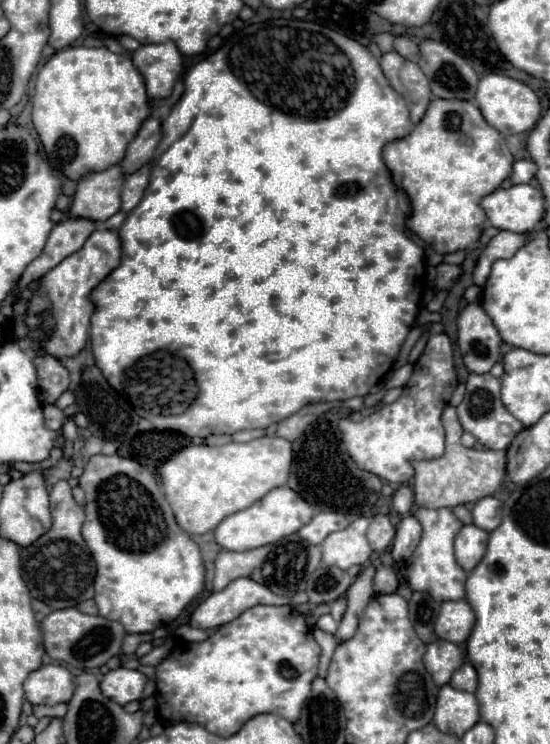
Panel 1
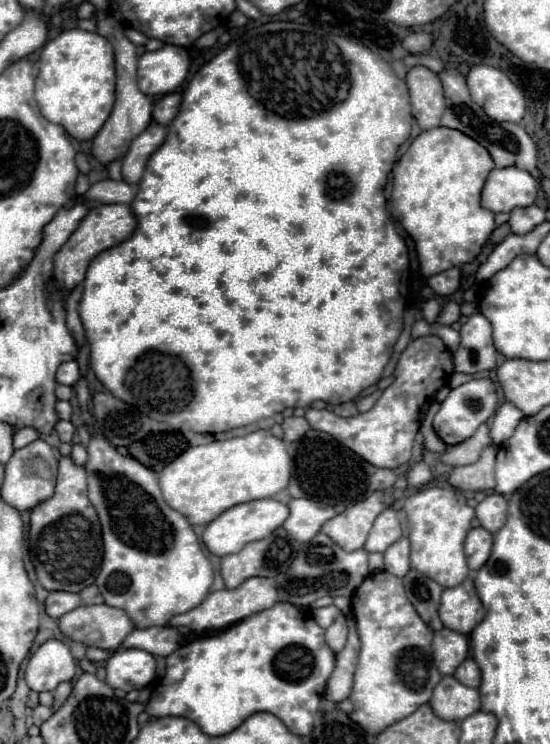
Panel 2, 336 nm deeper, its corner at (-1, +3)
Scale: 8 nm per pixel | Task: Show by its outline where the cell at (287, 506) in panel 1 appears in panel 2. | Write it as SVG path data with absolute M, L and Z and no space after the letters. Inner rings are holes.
M263 498L263 500L237 504L237 506L229 508L229 510L225 510L221 516L217 516L213 522L209 522L201 538L203 538L203 544L207 546L207 550L211 554L215 554L215 556L235 554L245 544L249 544L253 540L267 538L273 530L277 530L285 522L287 516L289 516L287 506L283 502L279 502L279 500L275 500L275 498Z

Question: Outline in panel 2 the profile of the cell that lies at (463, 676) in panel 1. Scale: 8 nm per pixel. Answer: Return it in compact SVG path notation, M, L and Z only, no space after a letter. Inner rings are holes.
M467 658L453 674L461 684L469 686L469 688L479 688L481 684L481 672L479 672L479 666L475 664L473 658Z

